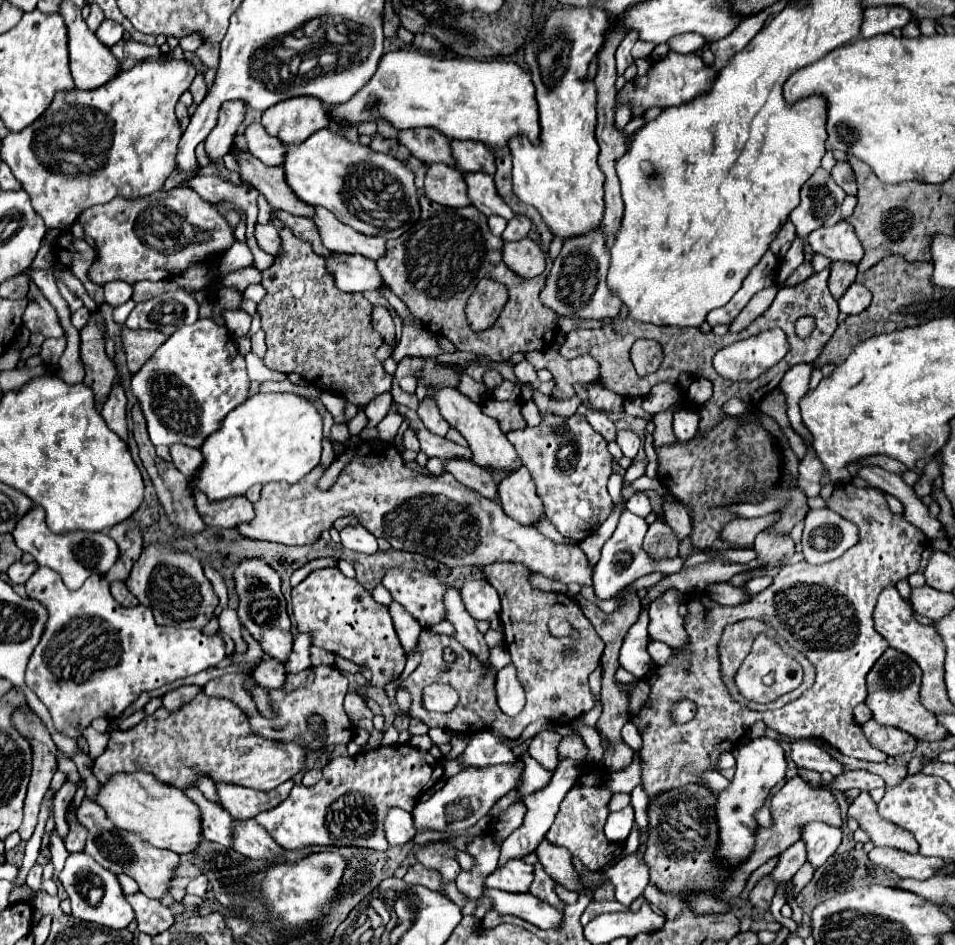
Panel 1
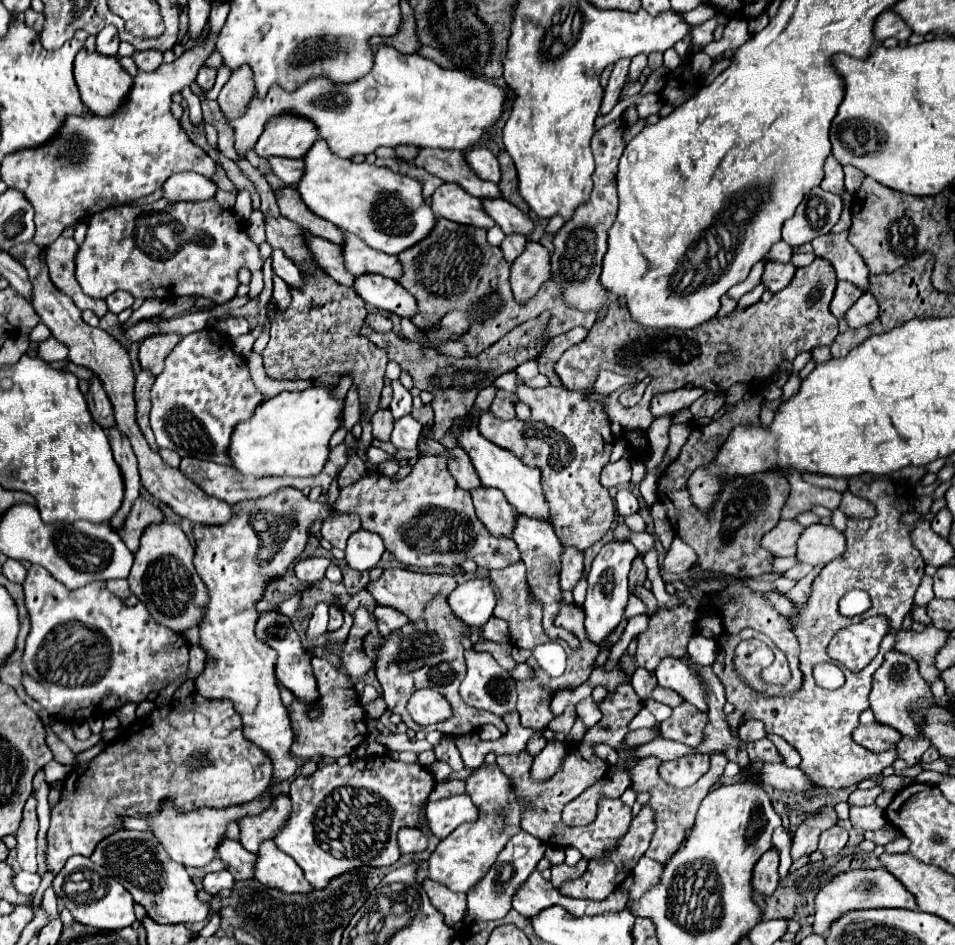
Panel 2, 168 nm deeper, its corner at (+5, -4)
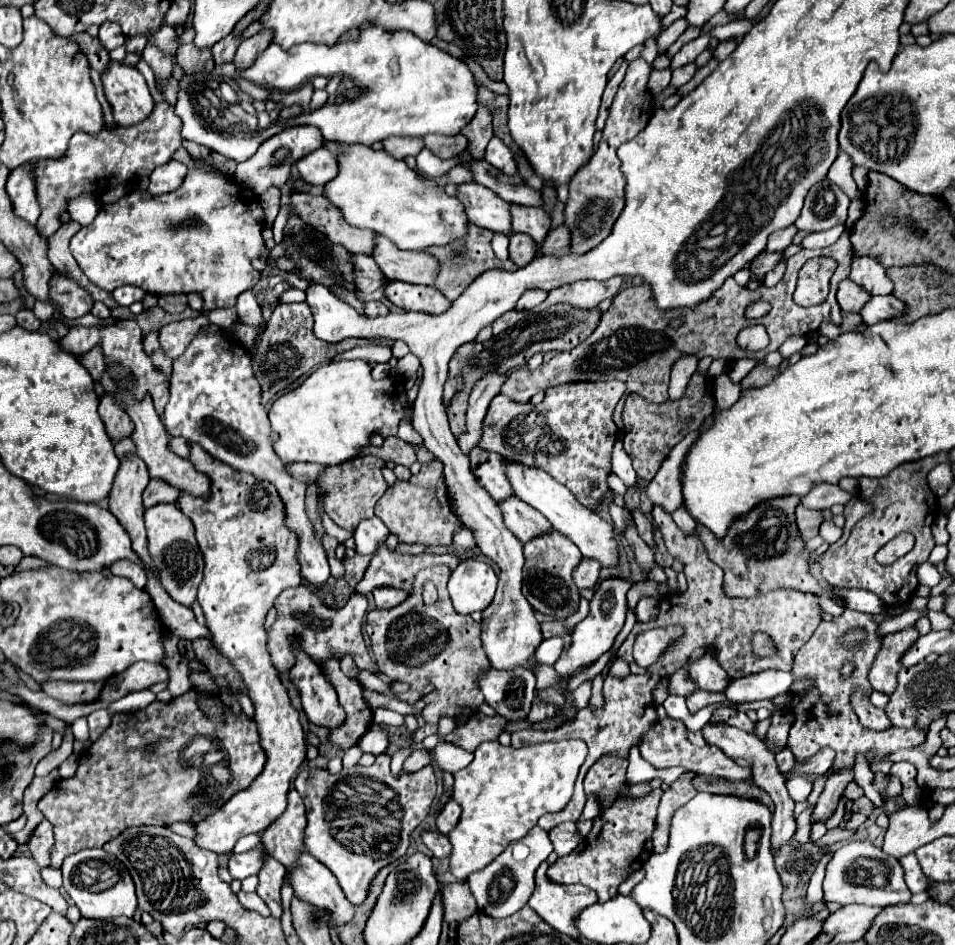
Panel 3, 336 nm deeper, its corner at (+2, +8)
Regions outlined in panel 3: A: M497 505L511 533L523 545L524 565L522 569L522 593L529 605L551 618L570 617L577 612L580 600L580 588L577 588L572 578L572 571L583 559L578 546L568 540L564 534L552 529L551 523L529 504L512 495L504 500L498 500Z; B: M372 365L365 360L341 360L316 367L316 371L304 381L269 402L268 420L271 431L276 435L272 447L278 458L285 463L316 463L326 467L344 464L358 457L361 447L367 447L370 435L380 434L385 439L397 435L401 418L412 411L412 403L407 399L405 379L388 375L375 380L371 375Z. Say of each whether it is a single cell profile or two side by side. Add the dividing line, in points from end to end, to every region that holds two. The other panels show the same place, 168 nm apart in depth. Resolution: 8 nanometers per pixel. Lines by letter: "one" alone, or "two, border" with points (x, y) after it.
A: two, border (551, 530), (543, 534), (537, 534), (522, 543)
B: one

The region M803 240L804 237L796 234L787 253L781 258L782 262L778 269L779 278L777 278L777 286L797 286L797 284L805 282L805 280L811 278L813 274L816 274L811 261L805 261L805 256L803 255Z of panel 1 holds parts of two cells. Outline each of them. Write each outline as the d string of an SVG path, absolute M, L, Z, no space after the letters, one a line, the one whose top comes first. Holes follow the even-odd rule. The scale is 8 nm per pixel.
M796 234L795 239L787 250L787 253L781 258L782 262L778 269L779 278L777 278L777 286L784 287L789 276L796 273L799 267L801 267L801 264L805 263L805 256L803 255L803 240L804 237Z
M805 261L804 264L801 264L801 267L799 267L796 273L789 276L788 281L786 281L786 286L797 286L797 284L801 284L801 282L805 282L805 280L811 278L813 274L816 274L816 272L815 269L813 269L811 261Z

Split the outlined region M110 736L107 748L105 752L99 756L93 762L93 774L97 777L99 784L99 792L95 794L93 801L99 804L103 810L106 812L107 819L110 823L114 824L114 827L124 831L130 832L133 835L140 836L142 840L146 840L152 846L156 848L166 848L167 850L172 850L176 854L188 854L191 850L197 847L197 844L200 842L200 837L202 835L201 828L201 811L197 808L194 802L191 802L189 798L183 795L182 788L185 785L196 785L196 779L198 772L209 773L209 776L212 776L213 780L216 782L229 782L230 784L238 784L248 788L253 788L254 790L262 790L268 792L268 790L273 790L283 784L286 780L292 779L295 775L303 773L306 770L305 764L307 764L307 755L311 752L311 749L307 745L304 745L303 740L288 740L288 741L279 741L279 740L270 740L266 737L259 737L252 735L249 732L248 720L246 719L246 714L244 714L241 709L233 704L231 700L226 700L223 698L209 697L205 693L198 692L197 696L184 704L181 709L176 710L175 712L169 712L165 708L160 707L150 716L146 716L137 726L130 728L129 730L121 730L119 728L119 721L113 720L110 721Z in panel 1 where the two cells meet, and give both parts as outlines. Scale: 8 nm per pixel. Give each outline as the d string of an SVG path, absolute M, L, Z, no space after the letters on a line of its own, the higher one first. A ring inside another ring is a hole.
M202 691L181 709L169 712L160 707L129 730L121 730L117 719L110 721L110 734L105 752L93 762L93 774L100 784L104 784L117 772L143 771L154 774L158 780L174 788L182 789L185 785L196 785L198 772L201 771L209 773L215 783L224 781L268 792L303 773L306 770L307 755L311 752L303 740L279 741L252 735L246 714L236 704L231 700L209 697Z
M117 772L104 784L93 801L106 812L107 819L114 827L140 836L156 848L166 848L176 854L188 854L197 847L202 835L201 811L194 802L183 795L182 789L158 780L149 772Z

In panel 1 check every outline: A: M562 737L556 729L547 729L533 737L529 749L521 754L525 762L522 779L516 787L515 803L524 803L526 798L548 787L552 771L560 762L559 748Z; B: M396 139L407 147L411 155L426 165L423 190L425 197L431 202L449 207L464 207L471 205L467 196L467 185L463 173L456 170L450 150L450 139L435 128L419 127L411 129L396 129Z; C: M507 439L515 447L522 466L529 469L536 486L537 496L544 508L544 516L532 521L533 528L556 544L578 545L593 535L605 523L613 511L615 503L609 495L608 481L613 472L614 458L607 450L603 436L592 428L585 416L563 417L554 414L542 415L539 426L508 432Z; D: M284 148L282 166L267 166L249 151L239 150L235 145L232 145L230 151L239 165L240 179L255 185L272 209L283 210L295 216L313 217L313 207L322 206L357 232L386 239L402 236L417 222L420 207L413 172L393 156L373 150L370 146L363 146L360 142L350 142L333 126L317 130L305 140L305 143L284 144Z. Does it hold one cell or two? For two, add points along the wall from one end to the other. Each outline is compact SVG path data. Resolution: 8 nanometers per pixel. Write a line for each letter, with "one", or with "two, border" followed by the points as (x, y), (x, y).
A: two, border (527, 751), (531, 757), (551, 771)
B: two, border (425, 164), (435, 161), (448, 163), (455, 167)
C: two, border (544, 515), (548, 517), (561, 534), (571, 537), (577, 543)
D: two, border (282, 166), (288, 187), (299, 199), (312, 207)

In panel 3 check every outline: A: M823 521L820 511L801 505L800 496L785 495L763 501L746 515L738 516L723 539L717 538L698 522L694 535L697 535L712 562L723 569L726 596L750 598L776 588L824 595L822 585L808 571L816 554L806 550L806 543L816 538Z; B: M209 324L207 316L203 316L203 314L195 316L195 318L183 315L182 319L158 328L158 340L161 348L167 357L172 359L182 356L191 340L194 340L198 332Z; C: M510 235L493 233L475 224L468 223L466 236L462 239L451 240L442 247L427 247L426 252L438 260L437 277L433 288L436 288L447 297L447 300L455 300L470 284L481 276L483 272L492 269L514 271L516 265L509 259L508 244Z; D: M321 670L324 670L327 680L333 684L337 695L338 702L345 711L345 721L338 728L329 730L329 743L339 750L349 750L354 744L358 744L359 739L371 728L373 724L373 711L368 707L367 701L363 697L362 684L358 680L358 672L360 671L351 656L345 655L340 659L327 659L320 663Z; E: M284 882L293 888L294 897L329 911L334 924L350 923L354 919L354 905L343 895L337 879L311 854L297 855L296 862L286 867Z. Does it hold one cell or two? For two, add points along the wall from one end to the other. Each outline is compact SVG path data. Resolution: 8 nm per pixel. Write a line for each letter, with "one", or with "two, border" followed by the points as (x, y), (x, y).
A: two, border (800, 503), (795, 507), (794, 517), (799, 537), (805, 543)
B: one
C: two, border (494, 233), (491, 236), (491, 248), (500, 258), (508, 259)
D: two, border (340, 659), (339, 668), (341, 671), (357, 679)
E: one

